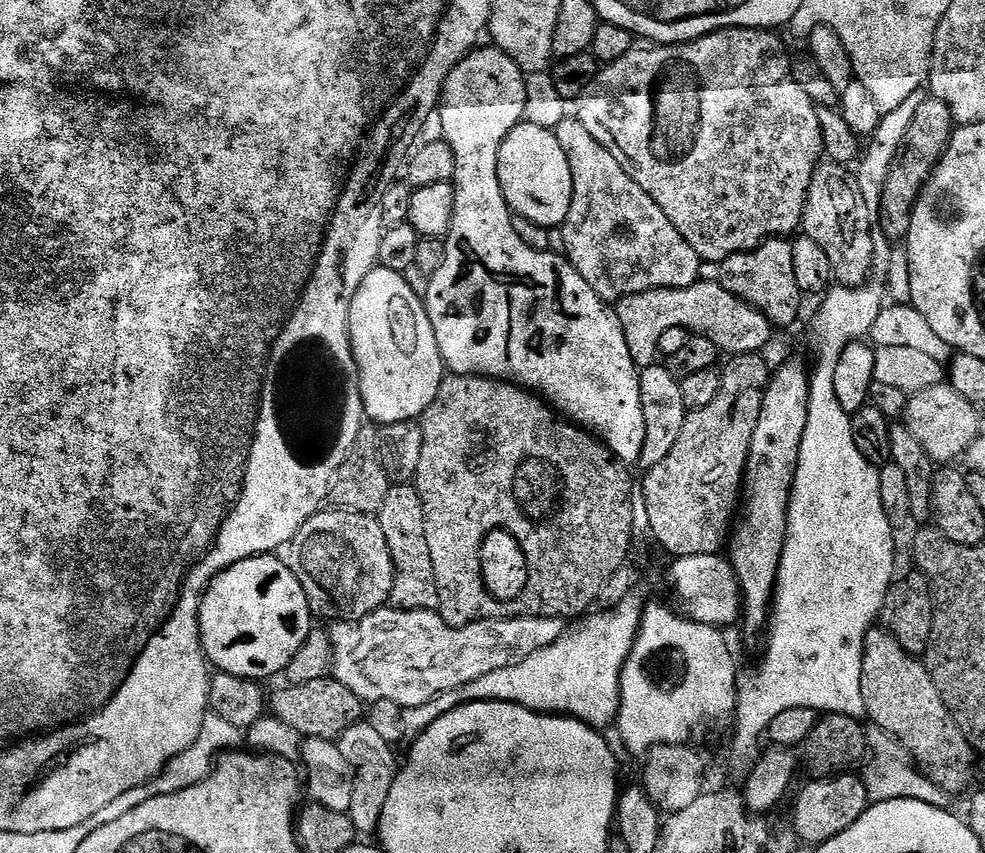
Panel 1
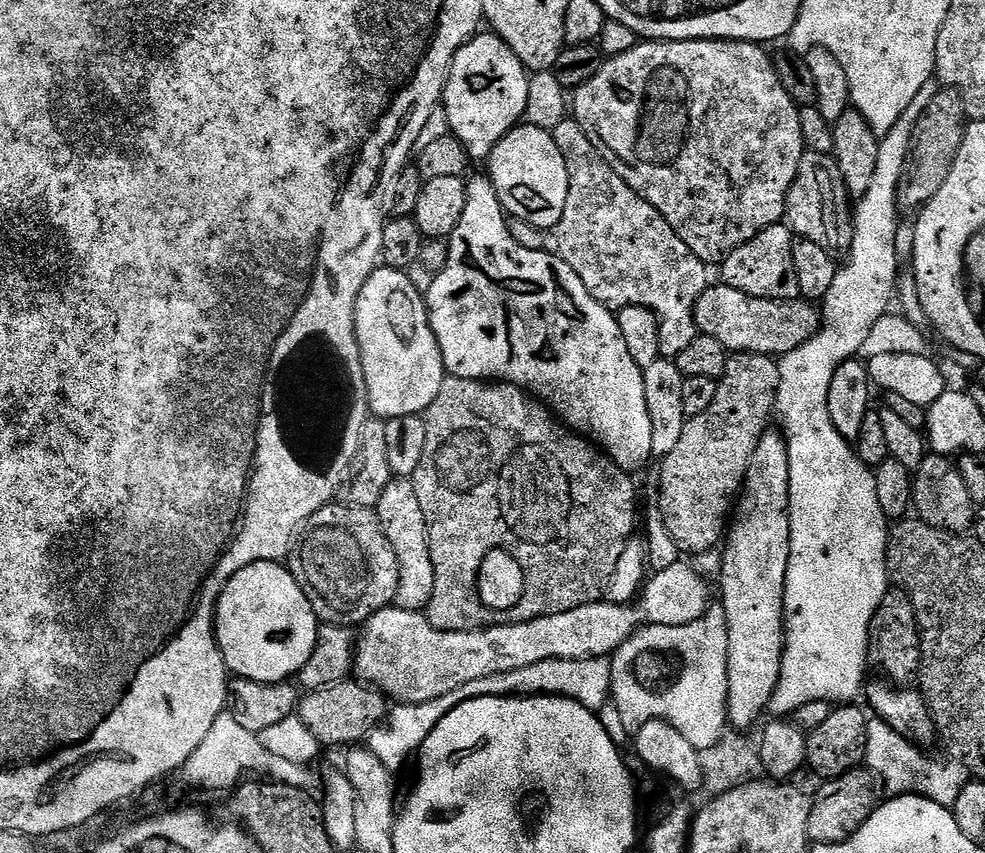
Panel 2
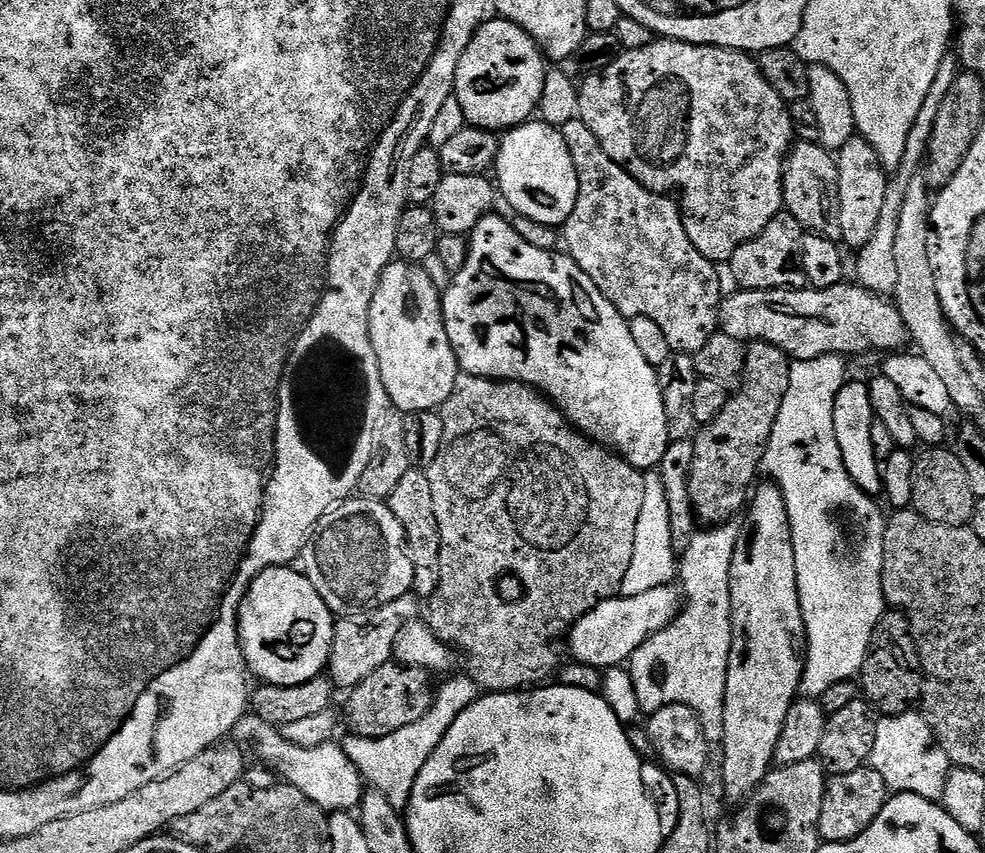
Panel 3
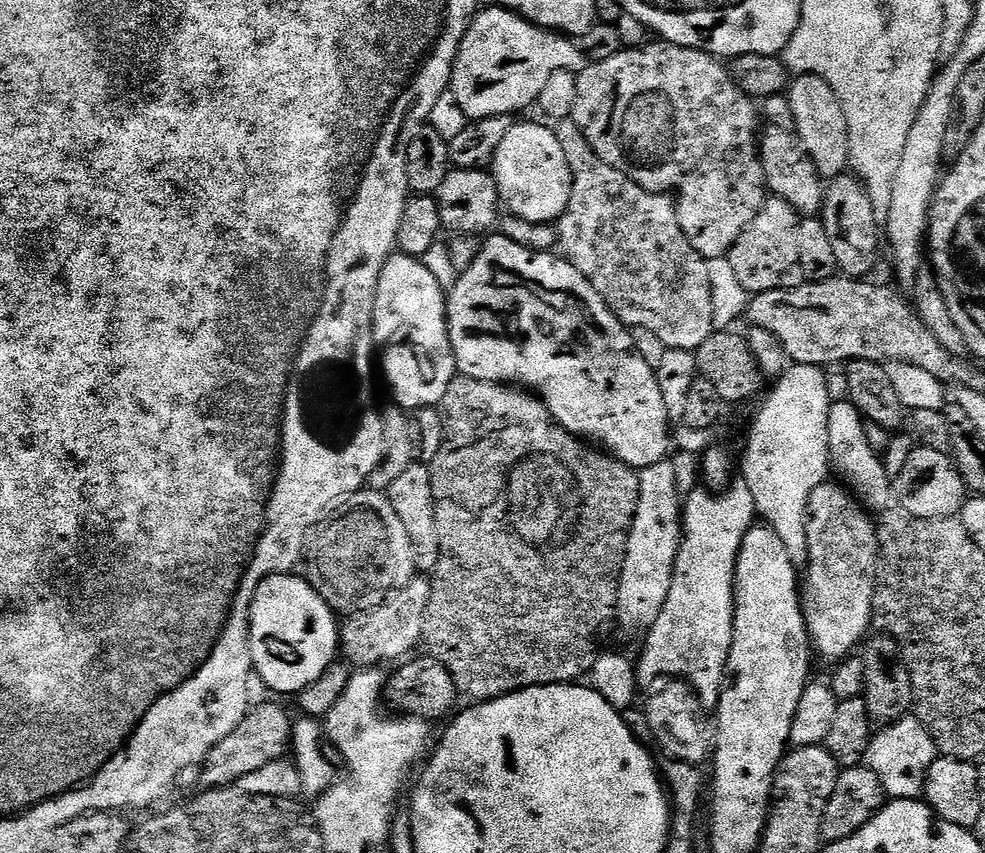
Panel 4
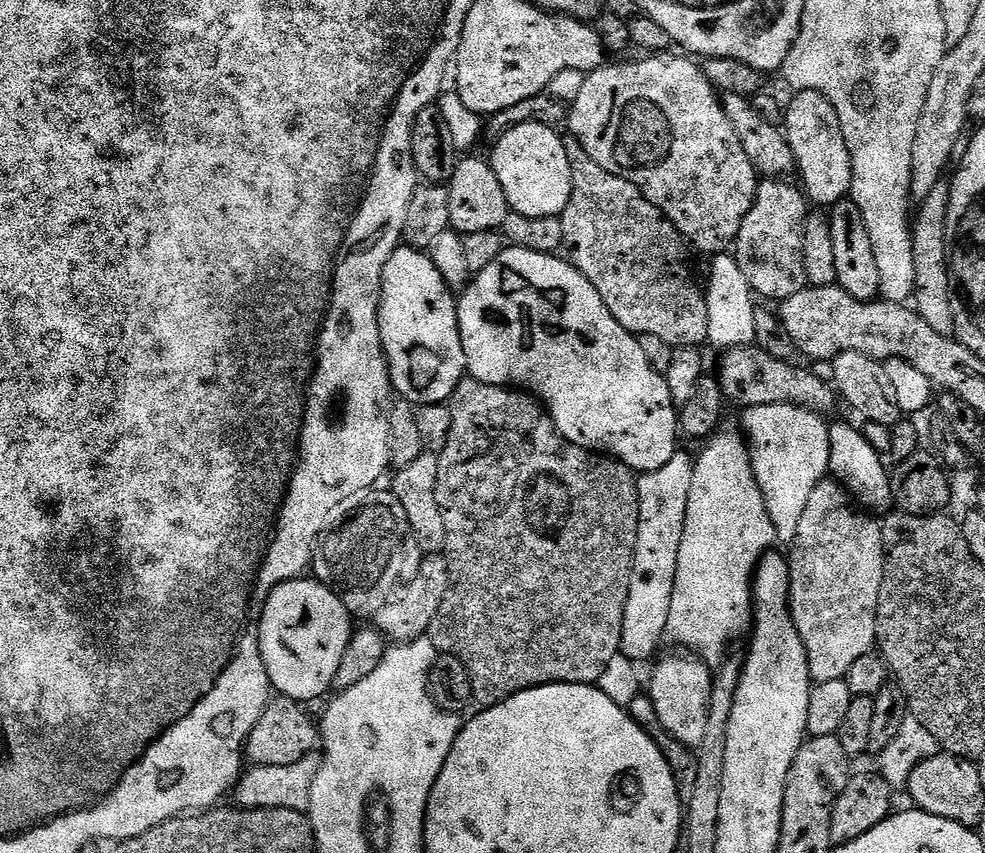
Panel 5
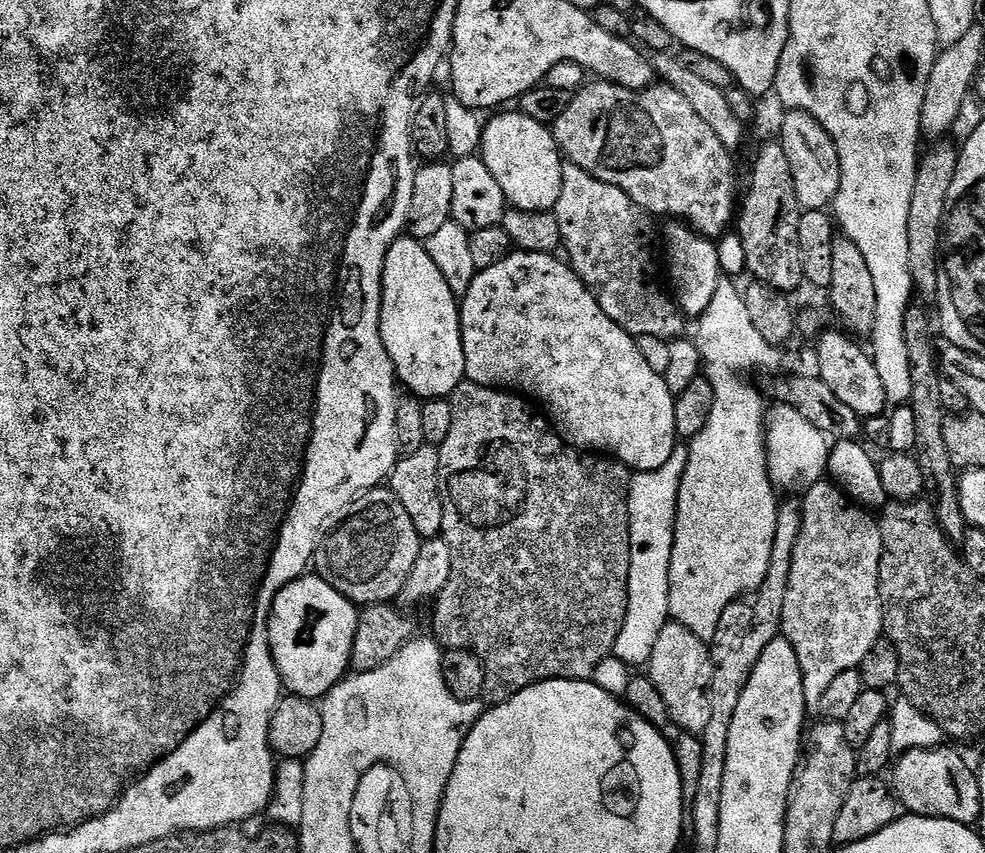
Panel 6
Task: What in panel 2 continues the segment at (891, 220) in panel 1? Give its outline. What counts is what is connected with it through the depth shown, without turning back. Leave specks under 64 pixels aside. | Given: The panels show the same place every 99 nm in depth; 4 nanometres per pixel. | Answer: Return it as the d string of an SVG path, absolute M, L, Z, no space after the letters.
M940 90L913 128L906 167L898 186L897 207L900 210L909 210L910 206L924 207L930 198L938 194L938 190L942 190L942 182L946 182L950 166L960 149L960 139L964 136L965 127L962 98L957 92Z

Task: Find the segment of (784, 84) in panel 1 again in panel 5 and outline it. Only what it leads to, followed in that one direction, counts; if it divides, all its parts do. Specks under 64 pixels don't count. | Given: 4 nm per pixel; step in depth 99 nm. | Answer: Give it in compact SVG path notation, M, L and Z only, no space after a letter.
M640 59L644 60L630 61L628 68L611 68L611 66L597 68L594 74L587 77L580 93L570 102L570 108L572 108L571 139L578 142L580 147L587 151L588 159L593 160L602 171L614 172L622 178L633 181L636 187L643 191L644 197L650 203L657 205L660 211L665 213L668 219L675 223L681 237L689 245L700 244L701 250L708 252L707 254L723 253L725 251L724 244L731 245L733 243L734 237L740 229L740 220L750 207L750 184L748 188L749 165L742 162L741 157L735 151L733 151L734 153L728 152L727 146L720 141L722 112L718 107L718 100L715 100L717 97L714 95L713 89L709 87L708 80L702 75L699 67L692 68L692 64L688 60Z

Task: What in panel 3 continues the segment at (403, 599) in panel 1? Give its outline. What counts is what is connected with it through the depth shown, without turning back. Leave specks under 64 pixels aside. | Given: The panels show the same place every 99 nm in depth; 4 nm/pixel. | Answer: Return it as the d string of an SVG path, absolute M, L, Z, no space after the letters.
M416 470L402 474L402 478L398 478L398 484L387 496L386 503L394 518L398 518L404 531L403 547L406 549L406 560L412 563L412 584L417 588L415 591L421 597L427 598L436 588L440 573L440 539L436 529L436 519L432 513L433 502L430 498L427 475L423 471L416 472Z

